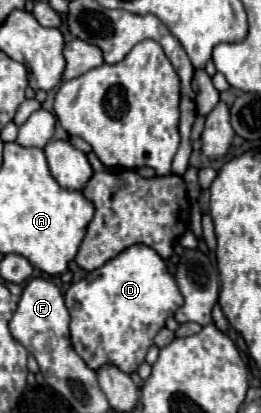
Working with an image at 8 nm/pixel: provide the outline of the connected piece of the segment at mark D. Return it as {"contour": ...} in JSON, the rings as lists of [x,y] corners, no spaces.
{"contour":[[[144,244],[130,246],[106,262],[106,266],[72,283],[64,300],[72,316],[72,344],[84,362],[92,370],[98,370],[102,364],[116,364],[128,374],[144,362],[152,336],[182,306],[182,294],[174,276],[168,272],[164,260]]]}

